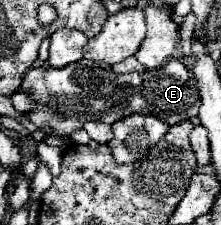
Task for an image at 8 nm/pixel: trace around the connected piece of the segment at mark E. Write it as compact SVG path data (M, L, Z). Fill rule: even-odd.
M167 60L159 68L151 72L147 70L143 74L117 74L111 70L109 64L101 64L101 68L93 70L85 68L83 62L69 64L65 70L51 70L41 64L39 68L31 68L25 74L23 82L27 82L29 94L37 102L37 106L29 112L31 122L37 128L49 126L67 136L79 130L85 124L85 120L113 124L137 112L153 114L165 124L173 126L185 118L197 116L201 102L195 76L179 60Z

